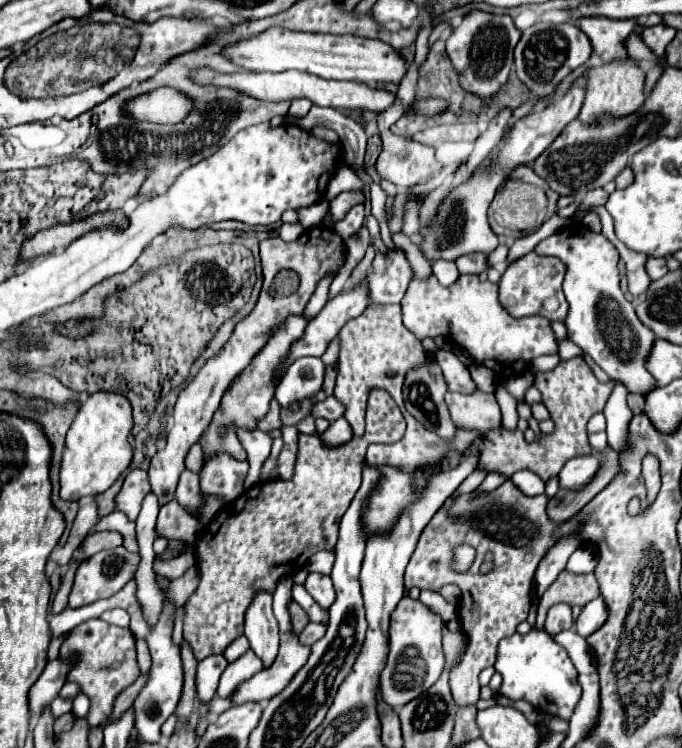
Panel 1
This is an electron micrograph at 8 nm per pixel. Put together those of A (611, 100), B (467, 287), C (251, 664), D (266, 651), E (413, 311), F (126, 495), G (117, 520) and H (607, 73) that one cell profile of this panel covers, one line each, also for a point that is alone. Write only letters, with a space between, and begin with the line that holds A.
A H
B E
C
D
F
G

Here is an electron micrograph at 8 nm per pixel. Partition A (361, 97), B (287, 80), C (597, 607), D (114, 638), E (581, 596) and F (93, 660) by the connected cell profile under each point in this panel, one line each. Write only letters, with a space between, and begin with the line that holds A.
A B
C
D F
E

